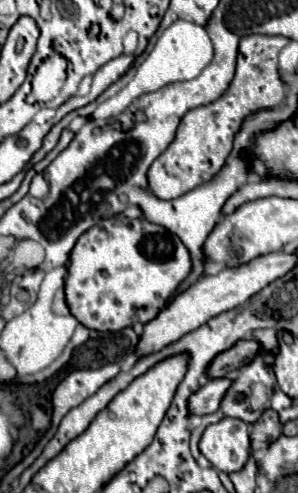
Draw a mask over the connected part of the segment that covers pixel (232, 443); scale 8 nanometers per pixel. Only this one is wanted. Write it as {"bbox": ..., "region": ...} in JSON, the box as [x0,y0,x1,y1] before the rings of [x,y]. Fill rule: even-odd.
{"bbox":[200,417,250,471],"region":[[[224,417],[218,423],[208,425],[200,439],[200,451],[218,471],[240,471],[250,457],[248,425],[232,417]]]}

